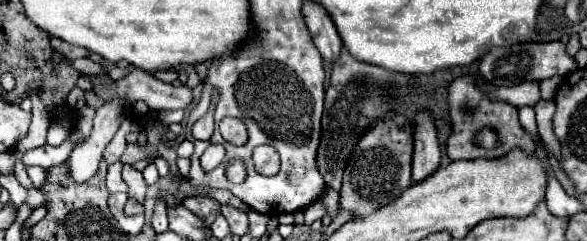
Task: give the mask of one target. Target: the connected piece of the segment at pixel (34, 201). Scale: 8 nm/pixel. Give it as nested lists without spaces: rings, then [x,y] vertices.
[[[32,186],[32,188],[28,190],[28,198],[26,198],[26,202],[24,202],[24,204],[28,204],[28,206],[30,206],[30,210],[44,206],[44,204],[46,204],[46,192],[44,192],[42,188]]]

